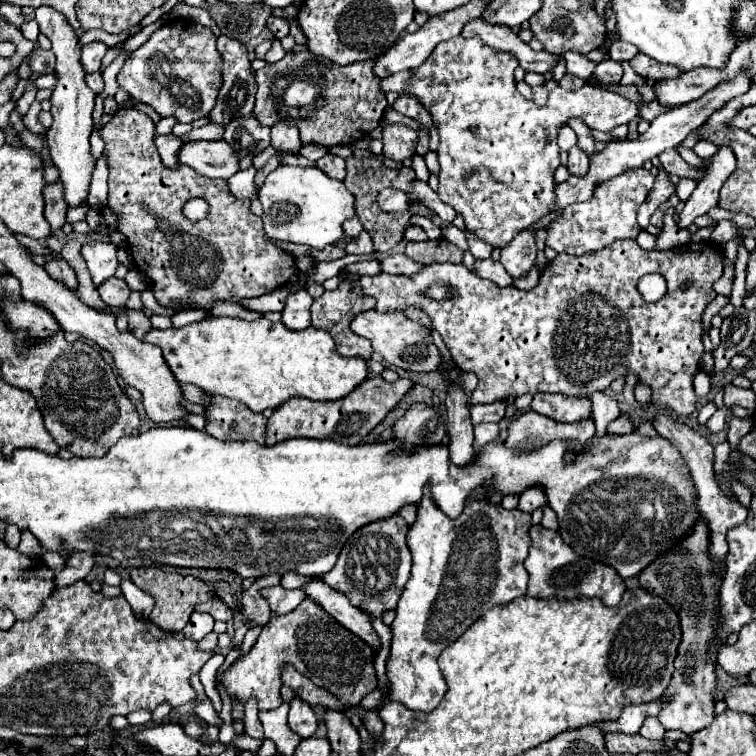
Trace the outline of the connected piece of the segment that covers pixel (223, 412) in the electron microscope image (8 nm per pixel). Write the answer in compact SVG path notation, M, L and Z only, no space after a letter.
M210 395L206 407L206 433L220 441L256 441L264 445L266 417L256 415L234 399Z

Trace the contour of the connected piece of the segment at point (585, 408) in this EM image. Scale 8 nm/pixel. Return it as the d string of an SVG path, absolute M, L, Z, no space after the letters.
M536 393L530 407L536 413L560 423L576 423L592 417L590 397L564 397L562 393Z

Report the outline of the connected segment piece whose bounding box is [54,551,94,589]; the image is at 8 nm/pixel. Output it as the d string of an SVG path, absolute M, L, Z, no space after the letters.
M74 551L72 557L66 559L66 567L60 573L56 573L56 577L54 577L56 589L58 587L68 587L68 585L74 585L76 581L86 579L86 575L92 569L92 563L94 563L94 555L92 553Z

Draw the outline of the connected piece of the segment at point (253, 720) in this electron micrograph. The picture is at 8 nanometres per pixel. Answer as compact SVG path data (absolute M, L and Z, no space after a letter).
M248 699L248 703L244 703L244 707L246 707L246 715L244 715L244 731L246 731L246 735L256 737L256 739L264 739L262 723L258 719L256 699Z

